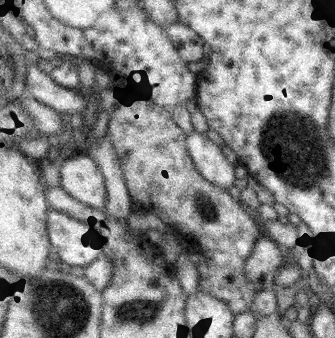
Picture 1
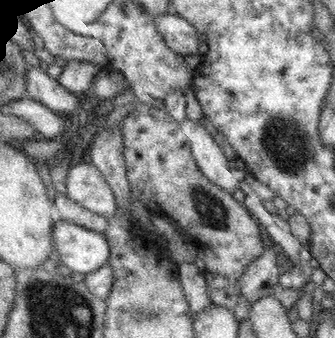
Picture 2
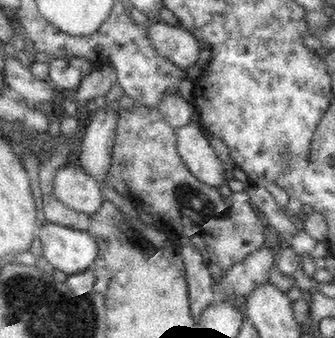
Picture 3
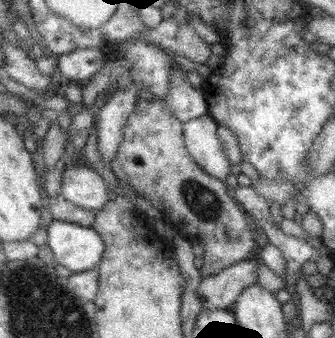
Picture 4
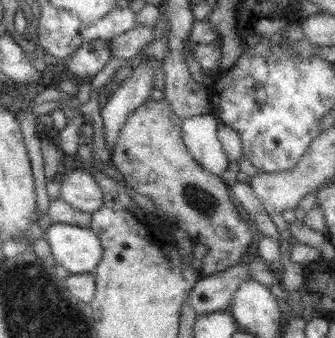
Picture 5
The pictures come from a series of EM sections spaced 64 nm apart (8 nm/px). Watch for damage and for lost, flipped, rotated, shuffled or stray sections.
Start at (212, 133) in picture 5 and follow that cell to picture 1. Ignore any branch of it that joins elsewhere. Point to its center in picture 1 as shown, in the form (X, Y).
(206, 154)

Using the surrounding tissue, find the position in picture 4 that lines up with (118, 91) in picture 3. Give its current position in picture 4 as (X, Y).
(126, 86)

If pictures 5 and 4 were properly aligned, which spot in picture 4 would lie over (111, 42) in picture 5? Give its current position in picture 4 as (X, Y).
(111, 42)

